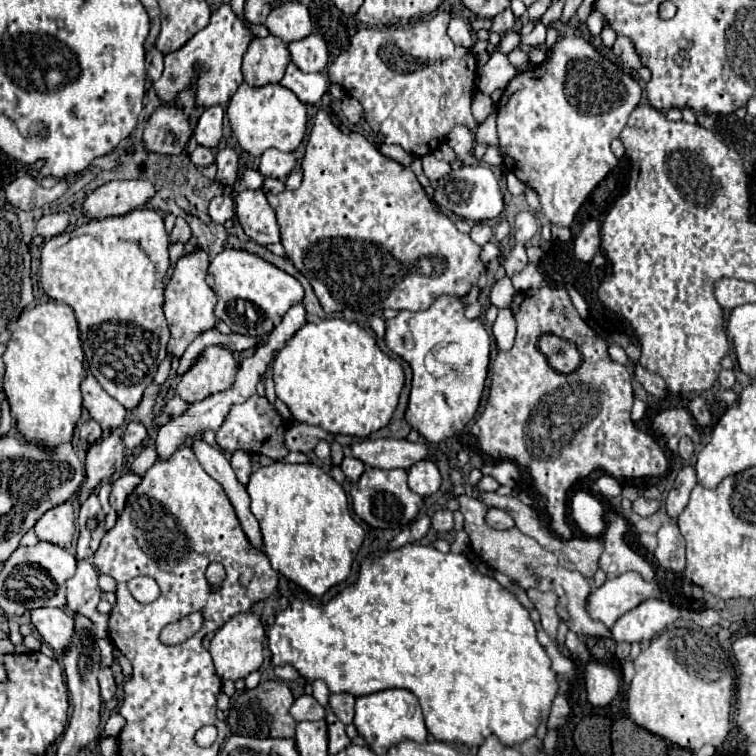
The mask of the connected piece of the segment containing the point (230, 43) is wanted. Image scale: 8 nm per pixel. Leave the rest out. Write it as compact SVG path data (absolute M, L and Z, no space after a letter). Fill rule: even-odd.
M221 5L219 11L211 15L211 21L203 31L199 31L195 37L191 37L181 49L165 55L163 75L161 75L161 79L157 79L153 83L155 93L159 95L161 101L173 101L181 89L189 87L195 81L199 105L203 105L203 107L225 105L243 81L241 59L243 59L251 39L253 39L251 31L237 19L237 15L231 11L231 7ZM195 63L201 65L201 71L193 69Z

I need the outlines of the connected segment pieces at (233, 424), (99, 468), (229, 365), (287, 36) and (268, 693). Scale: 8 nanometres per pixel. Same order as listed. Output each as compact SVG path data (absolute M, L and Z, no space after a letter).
M253 393L245 403L233 405L229 409L229 415L225 417L223 425L219 427L219 431L215 433L215 441L223 451L245 451L245 453L253 453L253 455L265 455L273 461L281 461L289 449L285 447L285 433L291 427L289 421L285 421L279 411L275 409L273 403L269 403L269 399L265 395Z
M111 431L103 435L97 443L89 445L85 469L87 469L87 483L95 489L103 481L107 481L117 469L123 467L125 459L125 445L119 431Z
M209 345L197 363L185 371L177 385L177 395L181 395L185 401L195 403L201 401L217 391L225 391L231 387L235 379L237 363L233 359L233 353L227 347Z
M287 1L287 3L275 7L267 15L265 25L271 35L281 37L285 43L299 41L299 39L311 35L311 31L313 31L309 11L299 1Z
M267 681L261 683L257 689L243 691L233 707L229 709L227 725L231 733L235 735L245 735L245 737L257 737L257 739L267 739L267 737L293 737L295 735L295 719L289 715L289 709L293 705L293 695L289 687L281 681Z

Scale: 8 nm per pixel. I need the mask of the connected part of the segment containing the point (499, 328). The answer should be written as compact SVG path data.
M510 308L500 309L492 326L492 334L499 351L507 351L514 345L516 320Z

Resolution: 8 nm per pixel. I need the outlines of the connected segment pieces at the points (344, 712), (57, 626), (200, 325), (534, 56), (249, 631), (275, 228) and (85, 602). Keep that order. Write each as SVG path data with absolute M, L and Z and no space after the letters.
M333 693L331 695L331 709L333 713L345 723L349 725L353 721L353 705L355 705L355 697L353 695L347 695L347 693Z
M39 607L31 611L31 623L39 631L45 643L49 643L57 653L63 653L73 637L73 615L65 609Z
M197 251L189 257L181 257L171 283L165 289L165 317L171 329L171 339L167 345L167 351L173 353L173 357L181 357L183 351L189 347L189 343L201 335L207 329L213 329L217 325L217 317L213 315L213 307L217 303L217 297L213 293L213 289L207 285L205 277L207 277L207 267L209 267L209 259L205 251Z
M523 47L523 49L527 51L531 65L539 65L541 61L547 59L547 51L543 47Z
M239 613L235 615L231 621L227 621L211 639L209 645L209 653L213 657L213 665L217 669L217 675L225 681L237 681L237 679L245 679L249 673L257 671L263 663L263 639L265 639L265 631L263 625L259 621L257 615L253 613Z
M243 189L241 193L237 193L235 215L245 235L249 235L259 245L279 243L279 223L263 191Z
M87 559L77 561L77 571L67 581L67 609L89 617L93 621L99 637L107 637L109 615L97 613L97 603L101 597L97 577L99 577L97 569Z

